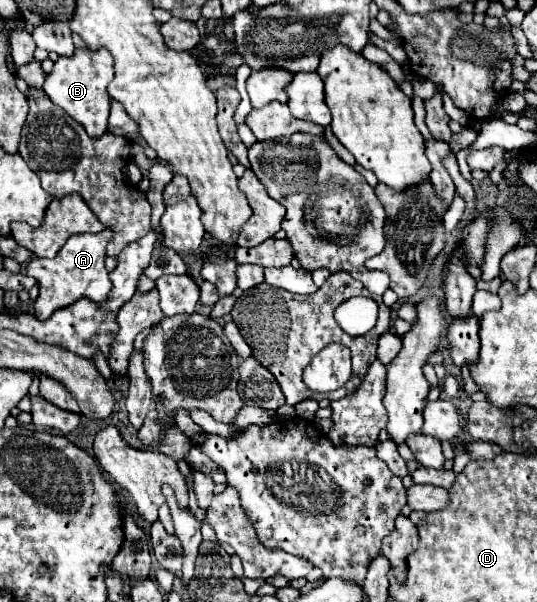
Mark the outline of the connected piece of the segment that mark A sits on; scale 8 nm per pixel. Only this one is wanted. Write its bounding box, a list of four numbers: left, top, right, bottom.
[25,228,113,320]

